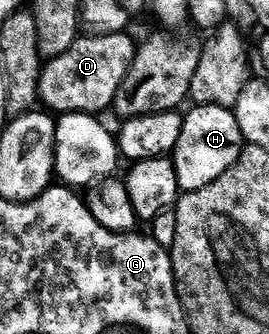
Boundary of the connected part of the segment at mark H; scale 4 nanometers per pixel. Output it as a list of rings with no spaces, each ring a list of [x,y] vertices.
[[[194,106],[191,109],[191,114],[188,113],[183,117],[182,120],[182,131],[180,132],[180,140],[178,141],[178,147],[172,151],[172,161],[174,167],[176,168],[176,172],[178,173],[178,184],[179,187],[183,191],[189,192],[191,190],[199,190],[200,188],[204,188],[208,184],[212,184],[220,177],[224,172],[228,172],[232,167],[237,166],[238,158],[241,157],[242,151],[244,149],[244,139],[242,133],[240,132],[240,124],[236,120],[236,116],[234,115],[233,109],[224,107],[224,106]]]

